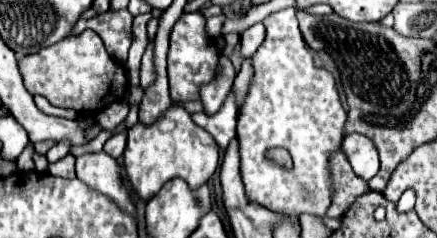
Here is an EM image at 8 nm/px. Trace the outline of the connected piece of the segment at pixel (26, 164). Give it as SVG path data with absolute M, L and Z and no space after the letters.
M29 142L23 152L19 155L16 161L18 171L30 172L31 170L35 170L35 165L32 160L33 149L33 143Z

